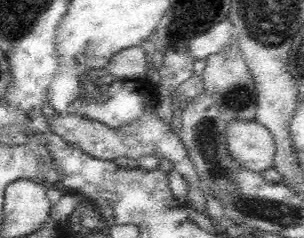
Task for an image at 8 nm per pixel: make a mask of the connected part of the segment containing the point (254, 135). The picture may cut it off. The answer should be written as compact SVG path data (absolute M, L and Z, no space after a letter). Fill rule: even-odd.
M255 120L229 121L224 139L228 152L240 167L260 173L273 166L275 142L272 133Z

